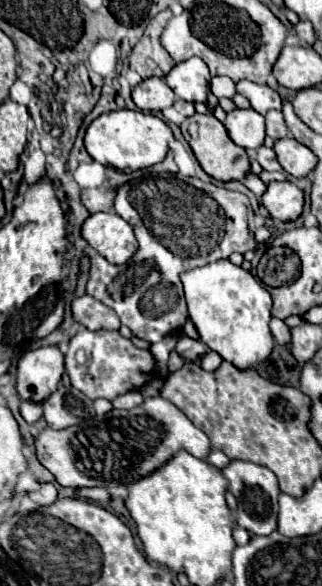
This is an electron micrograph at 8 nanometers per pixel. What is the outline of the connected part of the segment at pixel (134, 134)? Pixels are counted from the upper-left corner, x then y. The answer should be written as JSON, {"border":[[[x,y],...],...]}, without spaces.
{"border":[[[112,110],[106,114],[100,114],[96,120],[90,122],[86,128],[84,144],[88,154],[110,168],[116,168],[120,172],[134,172],[148,168],[156,162],[162,162],[168,144],[174,140],[172,130],[154,114],[146,114],[140,110]]]}

